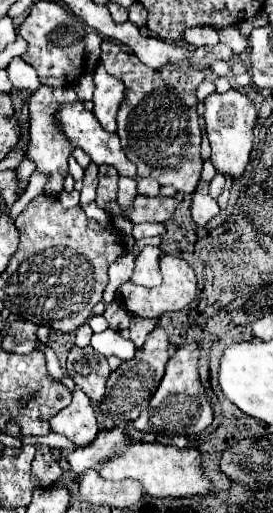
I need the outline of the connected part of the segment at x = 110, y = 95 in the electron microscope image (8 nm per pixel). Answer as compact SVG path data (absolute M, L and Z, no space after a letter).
M99 63L99 67L93 71L93 81L95 81L95 93L93 93L93 113L107 131L117 129L117 111L123 101L125 85L119 77L113 77L105 71L105 67Z

